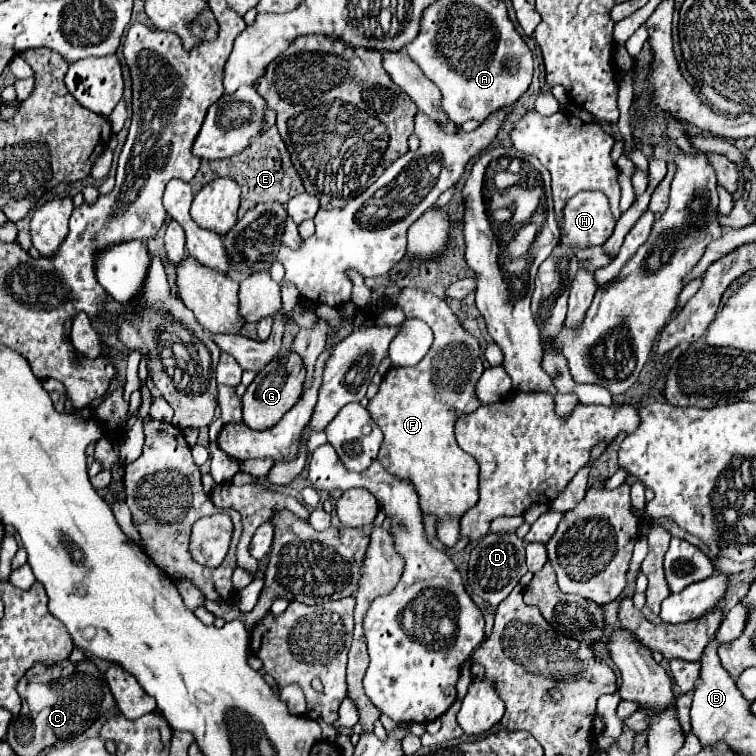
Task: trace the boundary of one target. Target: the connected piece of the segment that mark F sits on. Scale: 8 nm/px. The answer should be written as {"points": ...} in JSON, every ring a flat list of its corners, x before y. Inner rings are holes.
{"points":[[402,288,396,298,396,306,402,308,406,318,424,320,434,332,434,342,428,354,416,366,396,366,388,370,388,374,382,378,378,394,368,404,368,412,384,432,378,460,388,468,388,472,400,478,408,478,416,486,416,492,420,496,420,510,424,514,438,516,438,540,444,546,454,546,458,542,460,530,458,516,462,516,478,500,478,464,458,446,454,438,454,422,456,414,474,412,480,406,480,400,476,396,476,382,484,372,482,350,478,340,468,330,464,330,446,300,440,300,432,292,420,288]]}

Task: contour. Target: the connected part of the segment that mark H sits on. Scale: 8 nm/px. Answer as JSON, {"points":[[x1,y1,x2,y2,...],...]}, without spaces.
{"points":[[580,192,572,196,562,212,560,244,570,250,604,244,614,232,614,216,604,192]]}

